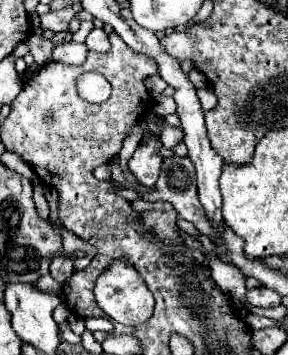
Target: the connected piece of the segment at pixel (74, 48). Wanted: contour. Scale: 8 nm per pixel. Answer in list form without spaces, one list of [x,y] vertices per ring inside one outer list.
[[[68,41],[64,45],[54,47],[52,51],[52,61],[58,63],[66,63],[66,65],[82,65],[86,59],[88,47],[84,43],[76,43],[76,41]]]

